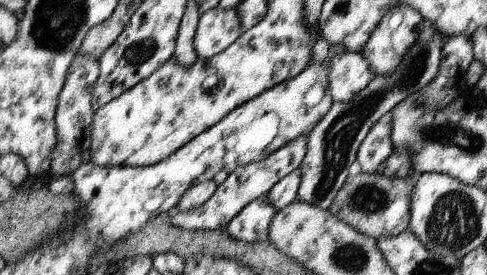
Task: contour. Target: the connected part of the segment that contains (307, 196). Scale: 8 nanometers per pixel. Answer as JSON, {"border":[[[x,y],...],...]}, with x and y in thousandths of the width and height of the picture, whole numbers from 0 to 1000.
{"border":[[[881,80],[864,98],[858,153],[848,160],[828,207],[811,262],[795,273],[768,269],[760,302],[725,360],[713,371],[686,367],[684,389],[661,429],[630,498],[630,545],[612,615],[618,629],[608,727],[676,764],[713,647],[717,604],[733,578],[735,549],[770,447],[807,404],[836,349],[852,342],[891,298],[908,240],[906,185],[912,160],[910,124]]]}

